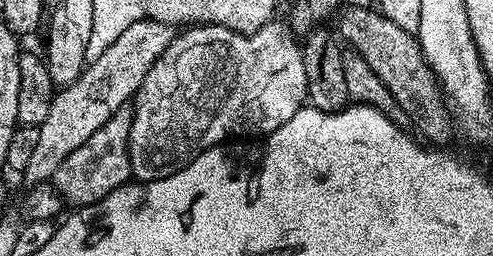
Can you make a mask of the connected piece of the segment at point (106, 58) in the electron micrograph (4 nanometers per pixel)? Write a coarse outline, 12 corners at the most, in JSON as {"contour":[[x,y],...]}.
{"contour":[[143,19],[55,92],[24,172],[54,178],[134,94],[175,26]]}

